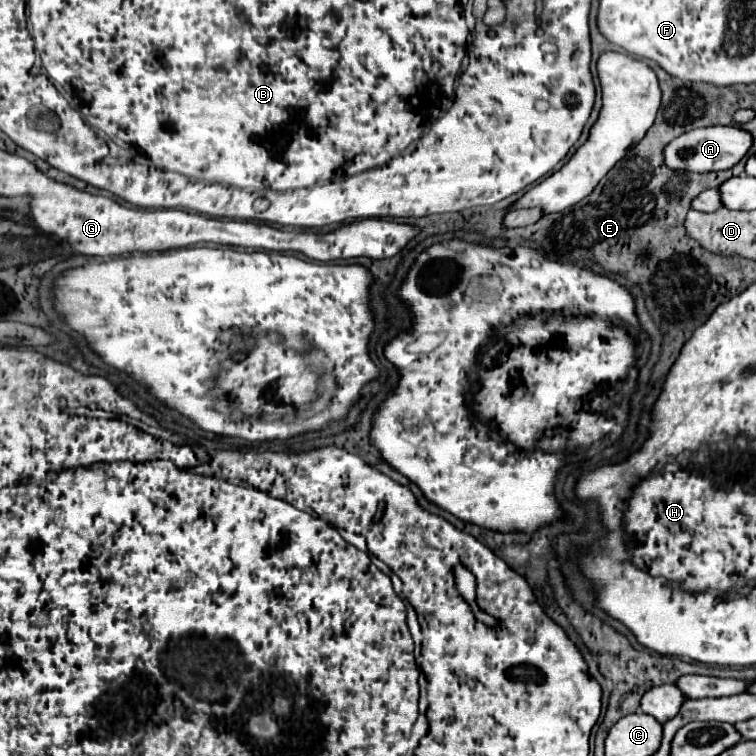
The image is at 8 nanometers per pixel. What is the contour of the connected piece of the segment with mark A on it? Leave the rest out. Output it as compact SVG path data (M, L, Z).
M705 127L697 131L689 131L669 147L665 147L665 163L667 167L675 167L679 171L695 171L695 173L705 173L705 171L725 171L735 167L751 149L753 145L753 135L741 127Z

